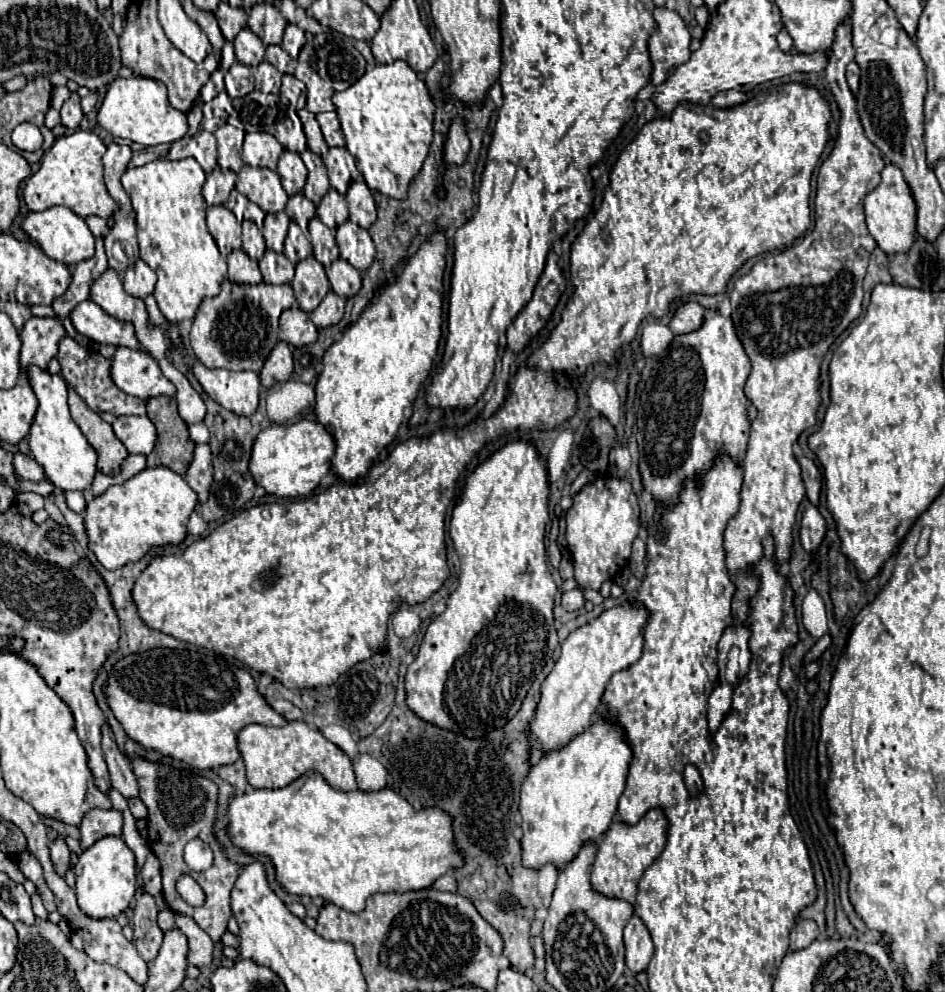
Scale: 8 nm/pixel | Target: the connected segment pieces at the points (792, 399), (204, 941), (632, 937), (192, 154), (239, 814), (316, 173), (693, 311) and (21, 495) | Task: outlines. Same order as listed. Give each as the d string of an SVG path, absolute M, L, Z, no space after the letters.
M846 20L836 30L836 42L826 66L826 80L838 102L840 120L834 148L818 172L814 230L784 252L764 256L750 274L736 280L730 294L732 322L752 362L752 372L744 392L756 406L758 414L750 422L748 452L742 460L744 482L740 510L728 522L724 532L726 568L730 572L730 580L736 584L736 596L732 600L736 624L726 628L718 642L720 684L716 684L708 700L710 736L718 730L732 708L732 688L724 680L730 646L734 642L748 642L750 638L750 628L746 624L748 610L750 600L760 586L760 580L750 572L750 566L764 556L762 540L766 536L774 538L774 560L778 566L792 556L792 526L796 522L796 510L804 498L800 466L794 458L792 446L802 430L816 424L816 410L820 404L816 378L820 374L820 362L830 344L862 314L862 280L868 268L868 256L876 248L876 240L866 228L862 198L880 184L884 160L878 148L866 138L858 120L854 94L846 84L846 64L852 60L852 28Z
M176 914L176 926L186 934L188 946L190 946L190 958L198 958L196 966L208 966L212 962L212 948L214 942L210 936L188 916Z
M632 916L624 928L624 944L626 944L626 966L632 972L644 972L654 954L654 944L646 924L638 916Z
M196 132L194 136L186 136L174 142L168 148L166 160L182 160L182 158L196 158L204 172L212 172L216 166L216 138L210 132Z
M314 770L280 790L236 794L230 802L228 816L234 844L248 854L270 856L276 866L276 878L286 892L312 898L320 896L348 912L362 912L366 898L378 892L402 894L430 888L442 874L464 864L464 856L460 856L454 844L454 826L448 812L440 808L414 810L410 802L390 788L378 792L338 792Z
M304 150L300 156L302 156L302 160L304 160L306 168L308 168L308 180L306 180L302 192L304 192L304 196L306 196L310 202L318 204L318 202L322 200L322 196L324 196L324 194L328 192L328 188L330 188L330 184L328 184L328 174L326 174L326 166L324 166L322 158L320 158L318 154L310 152L310 150Z
M688 302L682 308L678 308L678 312L674 314L670 322L670 330L674 332L674 336L694 332L694 328L702 324L702 316L706 316L706 310L696 302Z
M18 492L16 494L16 508L20 516L32 516L35 511L44 508L44 497L34 492Z

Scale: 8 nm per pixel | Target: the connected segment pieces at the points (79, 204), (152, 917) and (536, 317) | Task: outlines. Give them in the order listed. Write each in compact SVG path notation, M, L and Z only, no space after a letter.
M76 130L74 134L62 136L54 142L54 146L44 154L40 170L34 172L30 178L26 178L24 184L24 200L30 210L42 212L50 206L68 206L78 216L100 216L108 218L114 214L114 198L108 194L104 176L102 176L102 156L106 152L104 142L94 132Z
M146 892L136 894L136 906L134 906L134 946L140 952L140 956L146 962L152 962L158 956L158 950L162 946L164 932L156 924L158 908L154 904L154 898Z
M550 252L546 268L534 288L532 300L508 326L506 338L512 352L520 352L530 342L530 338L536 336L546 326L546 320L552 316L552 310L558 304L558 298L564 290L566 290L566 280L562 276L562 270L558 268L558 256Z

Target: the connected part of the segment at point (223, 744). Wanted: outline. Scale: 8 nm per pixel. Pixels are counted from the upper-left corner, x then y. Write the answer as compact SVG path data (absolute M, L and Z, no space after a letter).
M158 648L130 654L112 668L106 694L114 716L132 740L198 770L234 764L240 758L238 732L244 726L286 724L286 718L258 692L248 670L208 650Z

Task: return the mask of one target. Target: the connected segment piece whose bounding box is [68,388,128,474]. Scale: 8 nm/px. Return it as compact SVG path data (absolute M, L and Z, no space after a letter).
M70 388L68 390L68 404L72 420L78 424L86 440L92 444L92 448L98 454L98 470L102 474L118 474L124 458L128 456L128 450L124 444L114 436L114 430L110 424L106 424L96 412L92 412L86 402Z

